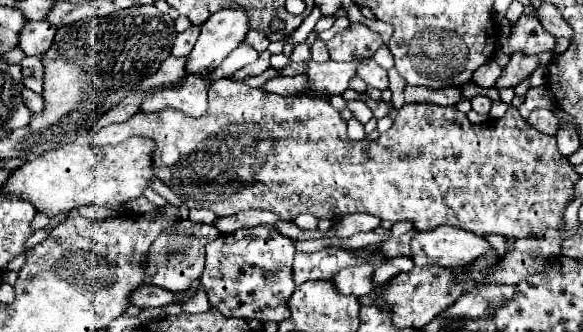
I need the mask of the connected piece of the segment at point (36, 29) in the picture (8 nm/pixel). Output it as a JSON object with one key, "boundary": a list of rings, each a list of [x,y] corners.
{"boundary":[[[45,20],[41,22],[27,22],[21,32],[19,32],[19,48],[27,56],[43,56],[47,48],[53,42],[55,36],[55,26],[47,24]]]}

